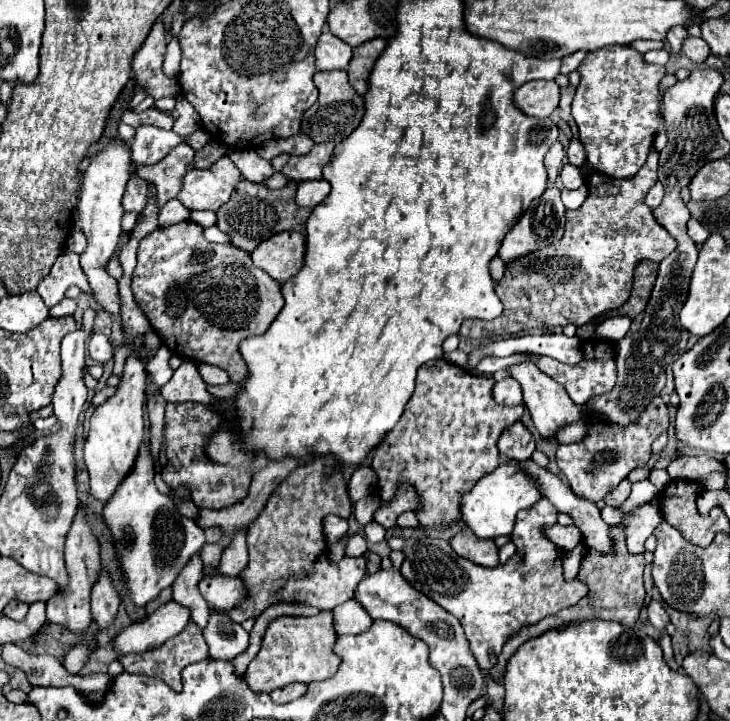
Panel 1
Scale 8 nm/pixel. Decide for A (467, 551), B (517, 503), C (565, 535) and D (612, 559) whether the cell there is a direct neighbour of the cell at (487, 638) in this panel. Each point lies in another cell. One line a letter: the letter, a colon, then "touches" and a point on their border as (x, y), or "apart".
A: touches (470, 560)
B: touches (521, 510)
C: touches (548, 539)
D: touches (540, 620)

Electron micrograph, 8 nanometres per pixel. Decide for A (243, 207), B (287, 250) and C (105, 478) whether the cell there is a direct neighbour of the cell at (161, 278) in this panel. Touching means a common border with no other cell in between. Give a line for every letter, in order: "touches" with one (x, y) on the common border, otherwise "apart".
A: touches (240, 248)
B: touches (264, 271)
C: touches (158, 336)

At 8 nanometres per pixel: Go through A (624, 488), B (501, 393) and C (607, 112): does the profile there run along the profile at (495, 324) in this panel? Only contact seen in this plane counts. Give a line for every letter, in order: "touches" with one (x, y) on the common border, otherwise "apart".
A: apart
B: apart
C: touches (629, 176)

